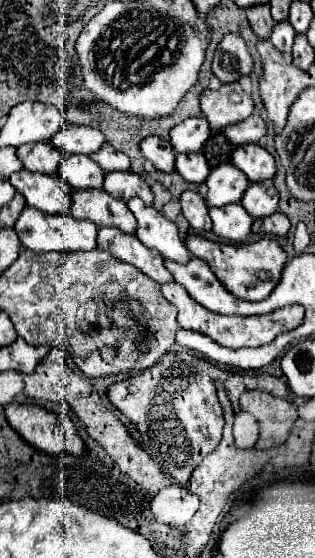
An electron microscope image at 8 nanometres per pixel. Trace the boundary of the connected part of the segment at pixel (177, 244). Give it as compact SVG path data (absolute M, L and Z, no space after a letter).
M133 198L127 202L129 210L137 218L137 238L147 246L157 250L163 260L173 260L173 262L189 262L191 252L187 250L185 242L179 238L175 222L163 218L153 206L145 206L139 198Z

